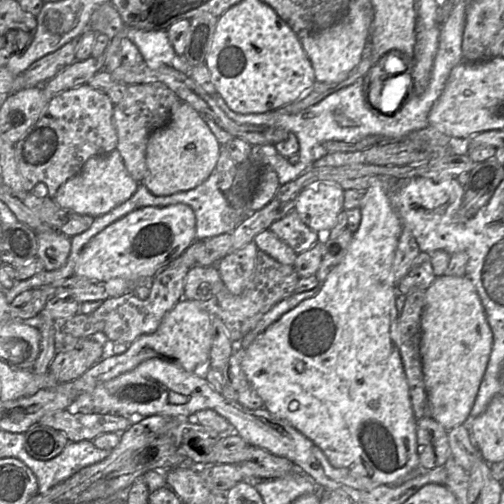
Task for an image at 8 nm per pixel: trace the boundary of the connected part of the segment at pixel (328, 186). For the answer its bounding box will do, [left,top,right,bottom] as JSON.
[295,181,344,234]

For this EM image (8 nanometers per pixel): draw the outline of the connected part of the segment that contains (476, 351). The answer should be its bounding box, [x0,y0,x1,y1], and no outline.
[420,275,493,431]

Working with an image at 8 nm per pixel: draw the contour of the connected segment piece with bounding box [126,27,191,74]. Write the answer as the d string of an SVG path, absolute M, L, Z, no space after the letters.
M126 27L126 38L136 45L149 68L156 69L162 65L168 65L189 74L191 67L183 56L176 54L169 41L167 30L144 31Z

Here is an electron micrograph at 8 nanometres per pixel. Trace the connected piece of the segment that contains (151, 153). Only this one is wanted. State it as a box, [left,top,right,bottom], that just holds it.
[142,101,222,196]

